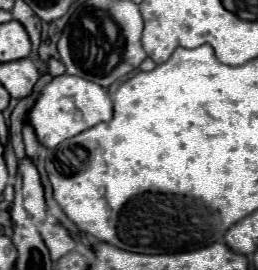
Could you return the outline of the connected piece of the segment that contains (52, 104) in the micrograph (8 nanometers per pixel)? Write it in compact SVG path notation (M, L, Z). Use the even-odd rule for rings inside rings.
M61 75L51 79L27 115L29 123L37 133L37 139L47 149L55 149L65 139L75 137L97 123L111 121L111 117L113 117L113 101L109 93L101 85L95 85L83 77L73 75Z

